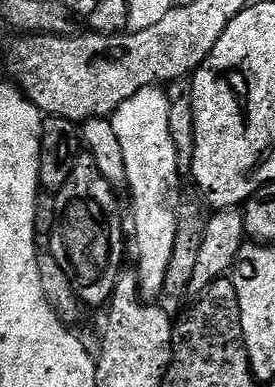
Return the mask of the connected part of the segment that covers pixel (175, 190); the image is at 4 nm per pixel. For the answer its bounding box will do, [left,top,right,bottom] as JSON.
[111,86,183,297]

